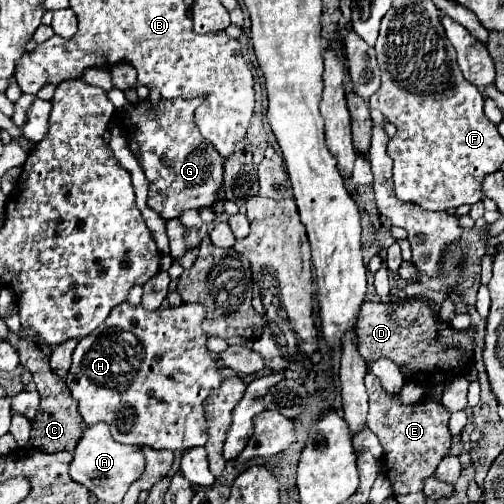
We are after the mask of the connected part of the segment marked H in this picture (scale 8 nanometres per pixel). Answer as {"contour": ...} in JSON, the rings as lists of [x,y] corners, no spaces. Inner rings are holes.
{"contour":[[[128,303],[114,307],[106,323],[96,333],[80,339],[66,377],[66,385],[78,401],[78,411],[84,423],[108,423],[112,437],[126,445],[148,445],[170,451],[204,445],[208,427],[202,403],[210,395],[210,389],[216,389],[222,383],[216,359],[212,359],[206,349],[208,335],[200,327],[204,315],[206,309],[198,303],[184,303],[180,307],[156,311],[144,311],[140,305],[130,307]]]}

